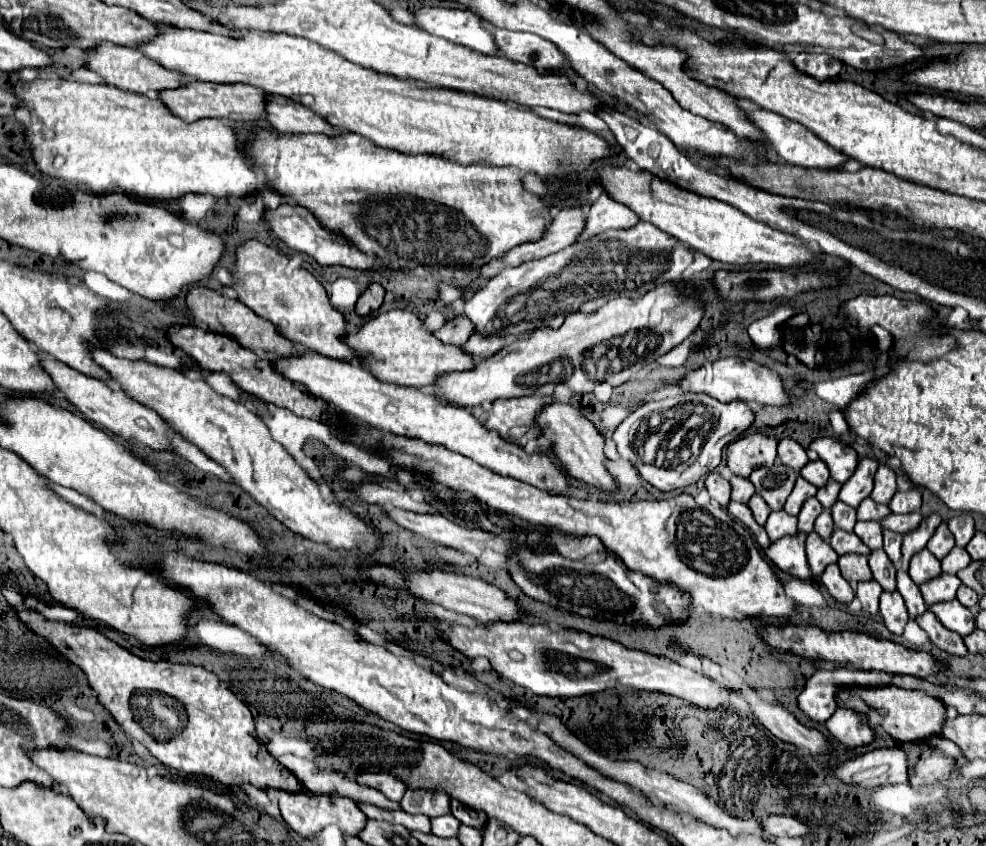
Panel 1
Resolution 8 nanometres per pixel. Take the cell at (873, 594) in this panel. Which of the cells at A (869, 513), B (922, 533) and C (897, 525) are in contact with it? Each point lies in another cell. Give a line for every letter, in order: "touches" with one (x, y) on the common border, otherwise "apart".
A: apart
B: apart
C: apart

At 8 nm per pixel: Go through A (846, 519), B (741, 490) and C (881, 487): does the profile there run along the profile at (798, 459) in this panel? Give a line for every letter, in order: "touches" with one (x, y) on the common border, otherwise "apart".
A: apart
B: apart
C: apart

